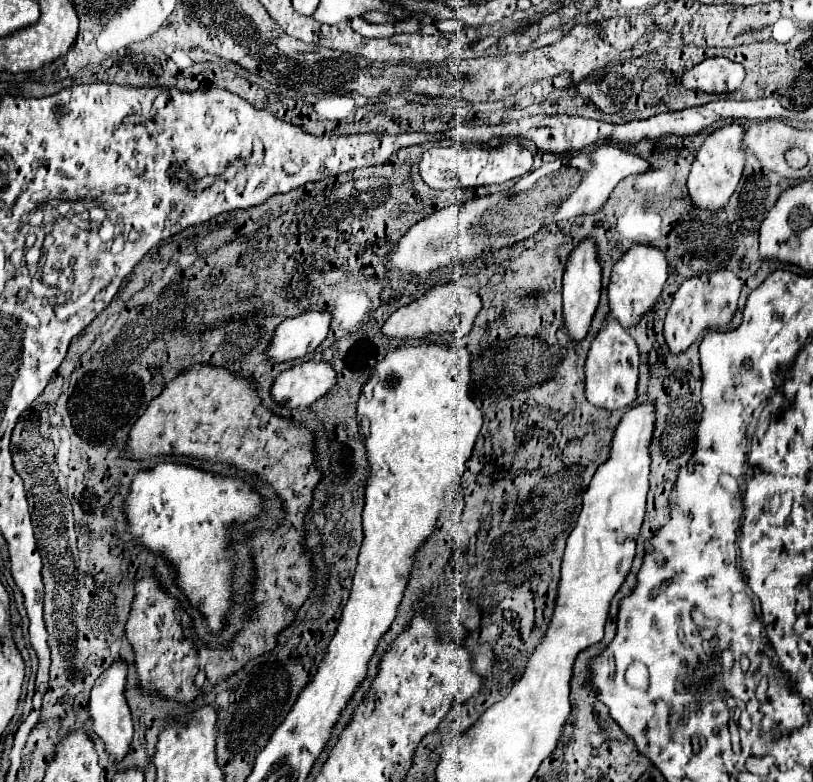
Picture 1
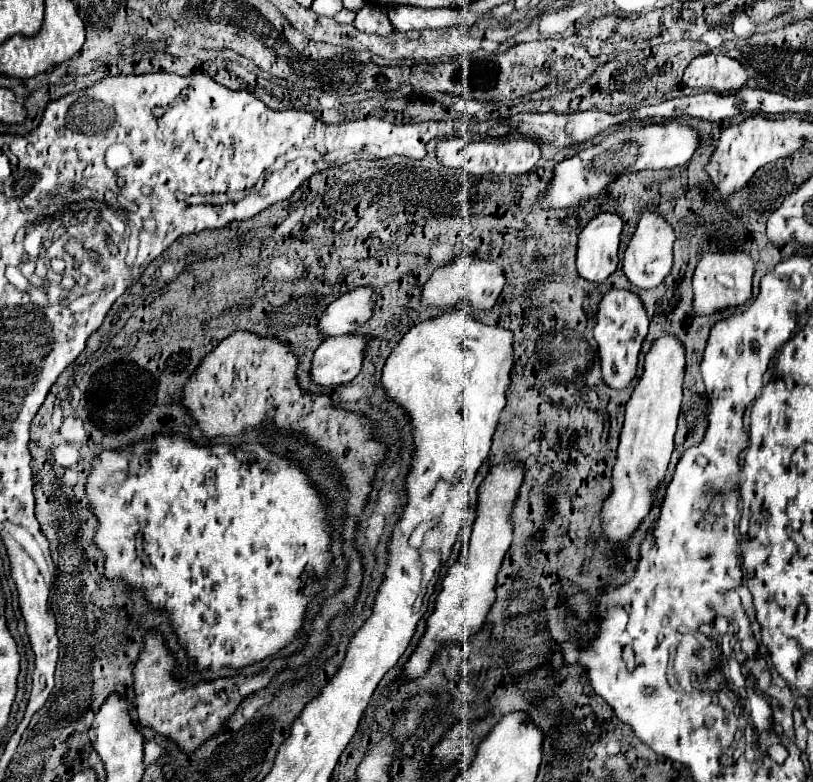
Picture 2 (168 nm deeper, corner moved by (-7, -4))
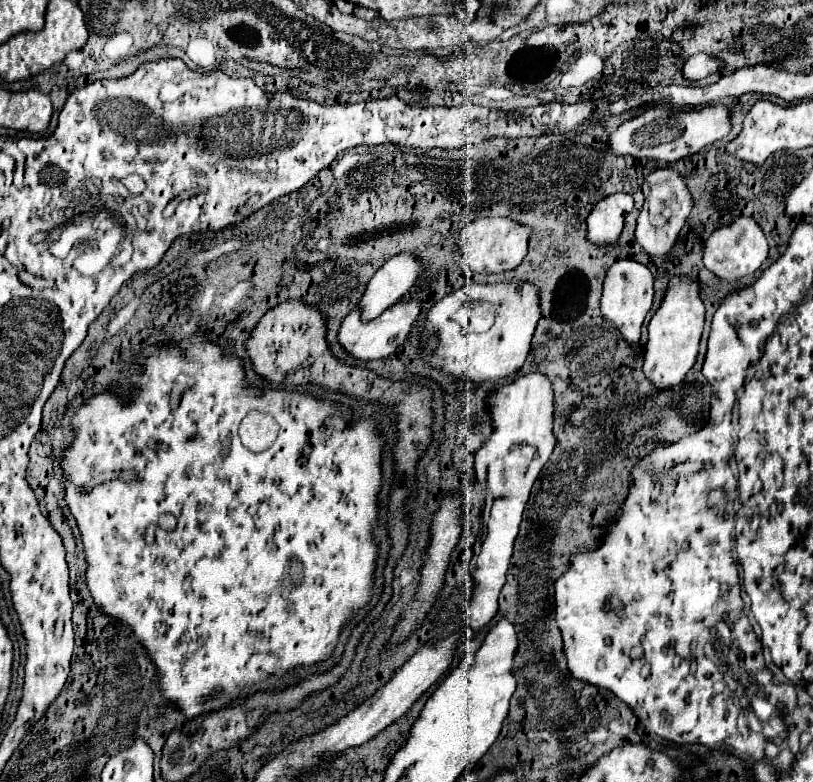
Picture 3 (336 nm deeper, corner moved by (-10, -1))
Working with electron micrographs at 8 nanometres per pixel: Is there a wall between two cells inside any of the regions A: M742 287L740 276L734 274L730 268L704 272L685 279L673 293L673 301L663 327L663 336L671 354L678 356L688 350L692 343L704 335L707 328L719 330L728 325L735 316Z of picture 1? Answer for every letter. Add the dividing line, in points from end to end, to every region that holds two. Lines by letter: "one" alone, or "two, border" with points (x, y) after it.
A: one

